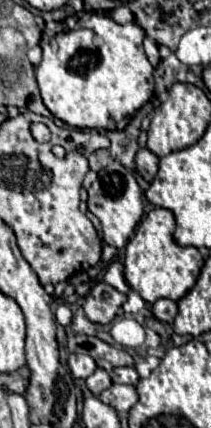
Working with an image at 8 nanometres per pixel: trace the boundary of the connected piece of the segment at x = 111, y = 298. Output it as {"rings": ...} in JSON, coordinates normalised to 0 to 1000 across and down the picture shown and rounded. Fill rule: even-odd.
{"rings":[[[460,657],[412,694],[393,699],[393,722],[422,750],[498,759],[526,755],[564,727],[564,717],[602,703],[602,689],[564,685],[545,671],[507,666],[498,657]]]}

